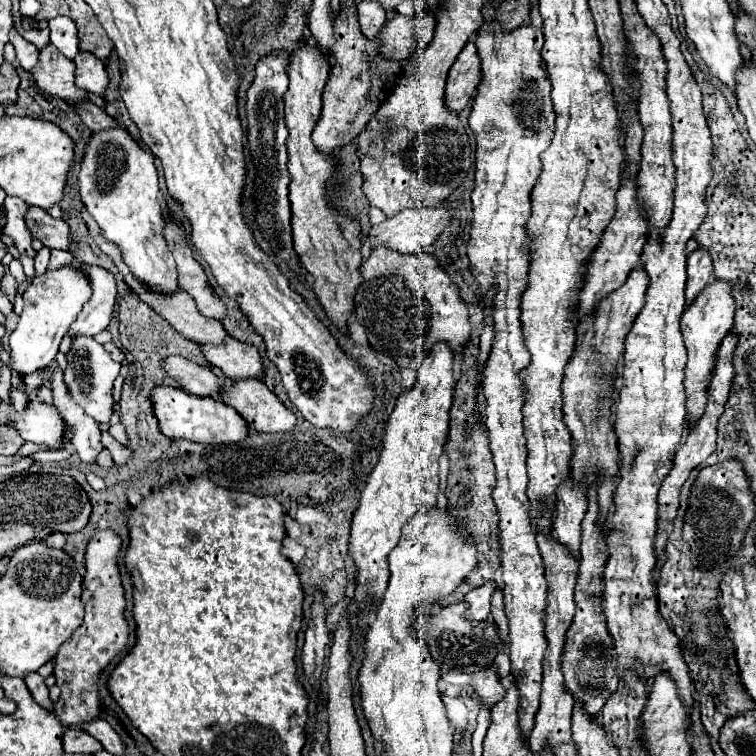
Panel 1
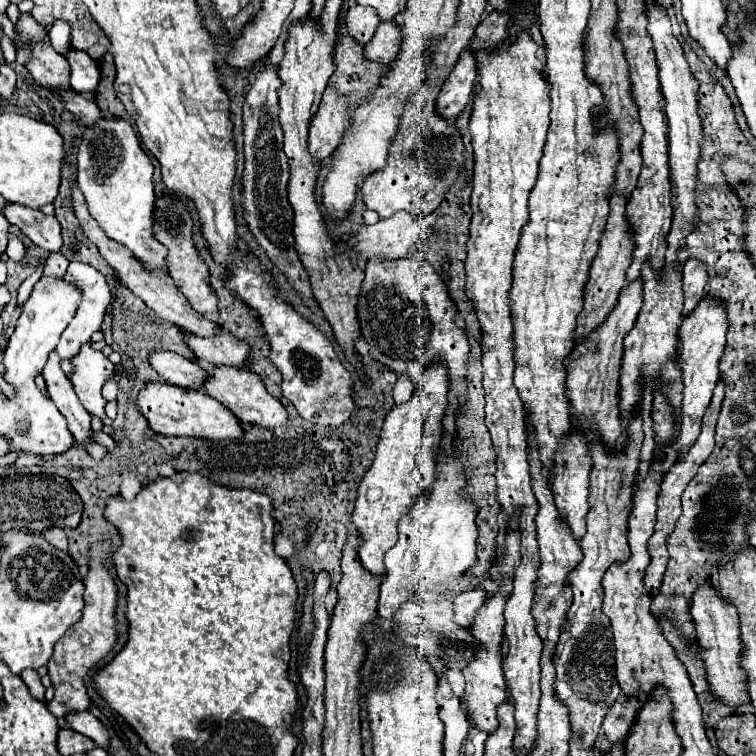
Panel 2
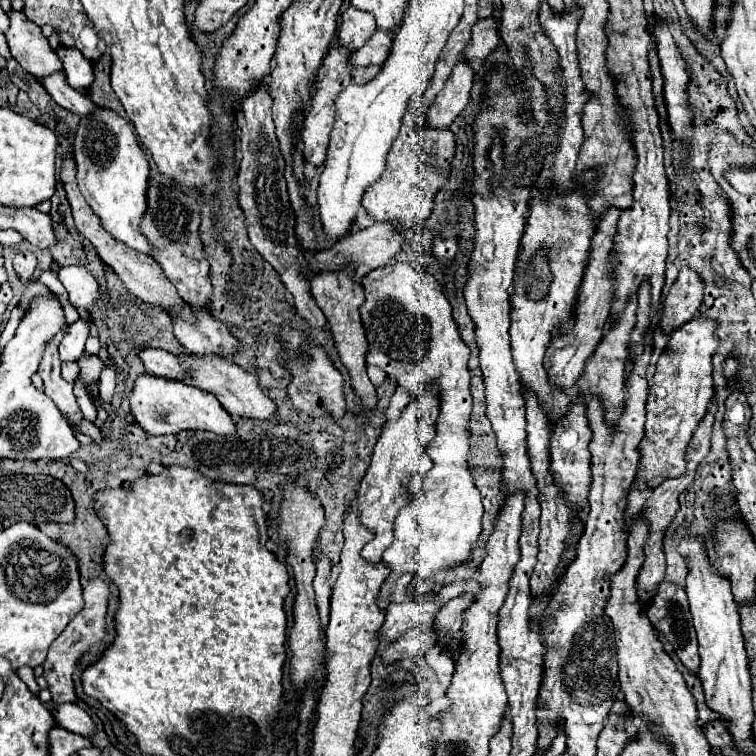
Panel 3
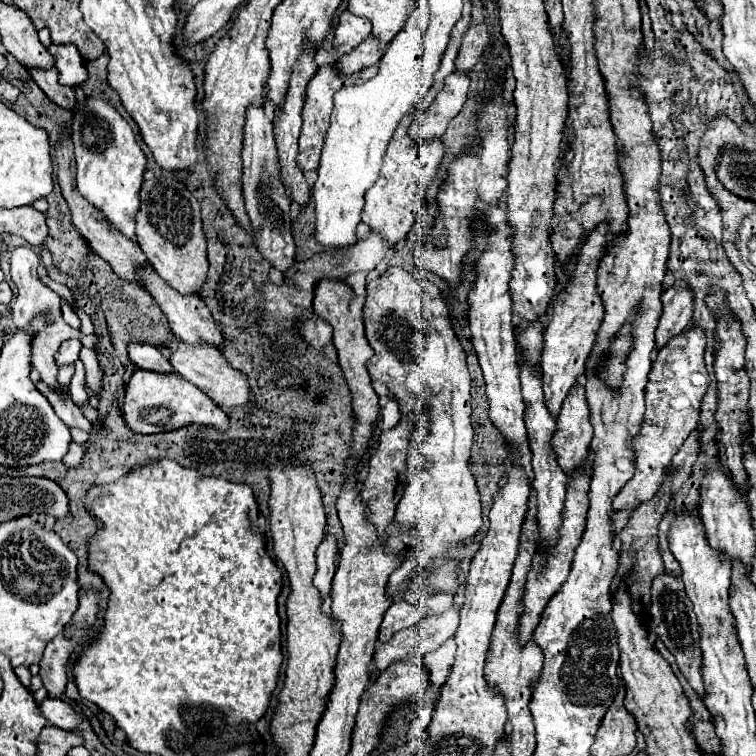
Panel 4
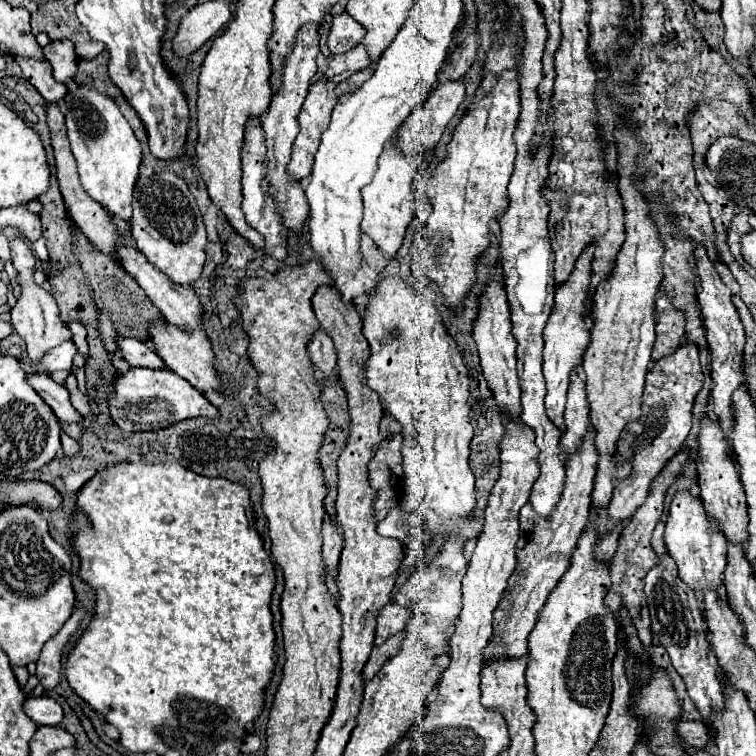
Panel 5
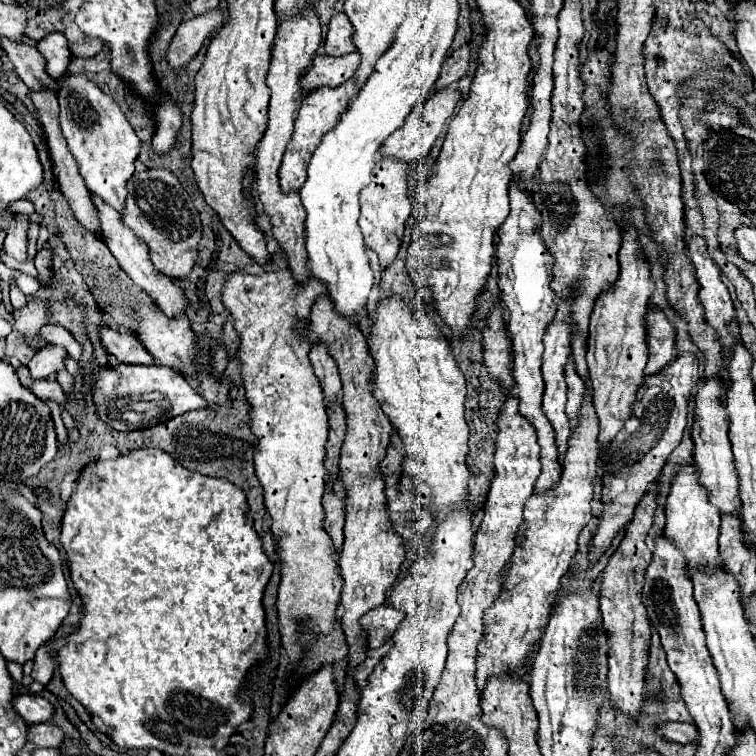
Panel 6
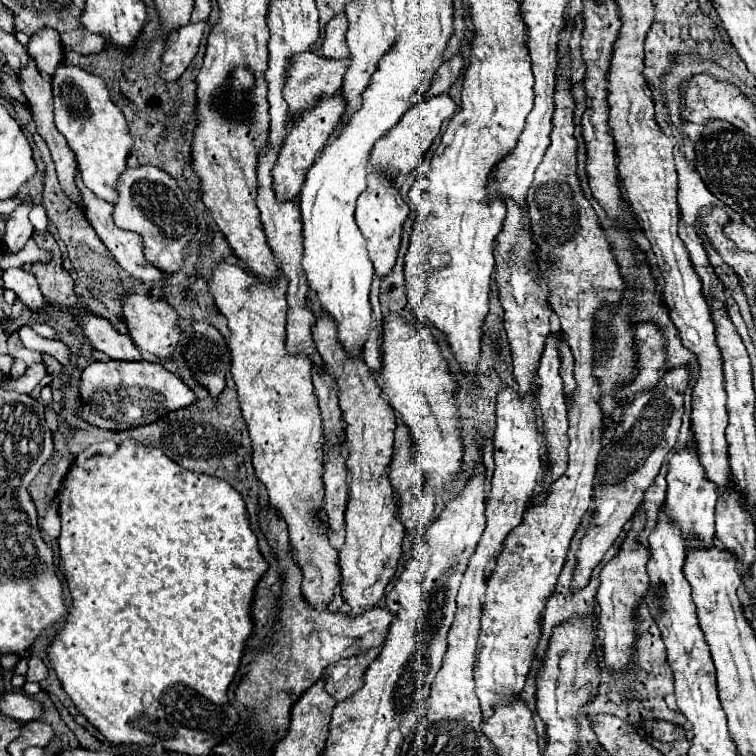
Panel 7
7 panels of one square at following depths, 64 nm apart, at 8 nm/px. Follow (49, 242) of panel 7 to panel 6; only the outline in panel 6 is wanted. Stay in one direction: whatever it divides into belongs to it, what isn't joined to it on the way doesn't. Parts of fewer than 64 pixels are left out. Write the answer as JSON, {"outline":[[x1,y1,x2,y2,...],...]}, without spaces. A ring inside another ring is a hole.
{"outline":[[44,248,44,250,40,252,40,256,34,258,36,268,38,268,38,272,40,272,40,282,48,282,48,278,50,278,50,256,52,256,50,250]]}

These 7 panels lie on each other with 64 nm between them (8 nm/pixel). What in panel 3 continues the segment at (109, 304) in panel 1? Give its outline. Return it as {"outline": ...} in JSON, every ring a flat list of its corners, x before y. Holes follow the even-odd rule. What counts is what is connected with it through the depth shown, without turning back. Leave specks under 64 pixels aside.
{"outline":[[64,266,62,270,58,270,58,278,64,284,64,288,68,290,70,304,74,308,84,308,90,314,90,310,98,306,104,298,96,276,86,268],[78,318,68,326,64,340,60,342,60,360,78,360,84,352,84,344,90,336,90,324,86,318]]}

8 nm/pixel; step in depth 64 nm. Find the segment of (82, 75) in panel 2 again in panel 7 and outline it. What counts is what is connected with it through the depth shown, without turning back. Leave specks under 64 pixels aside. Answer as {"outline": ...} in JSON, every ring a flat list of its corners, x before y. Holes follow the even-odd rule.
{"outline":[[50,28,40,30,36,36,30,38,28,52,34,56,38,70,48,76,52,76,52,72,56,72,56,68,64,62,64,48,60,34]]}

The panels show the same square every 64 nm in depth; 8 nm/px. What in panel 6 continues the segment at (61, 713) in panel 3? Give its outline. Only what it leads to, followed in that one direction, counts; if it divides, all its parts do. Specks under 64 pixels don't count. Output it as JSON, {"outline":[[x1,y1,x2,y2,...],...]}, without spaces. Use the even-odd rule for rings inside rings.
{"outline":[[20,694,14,698,14,710,28,722,28,724,40,724,40,722,52,722,54,718,54,706,36,694]]}

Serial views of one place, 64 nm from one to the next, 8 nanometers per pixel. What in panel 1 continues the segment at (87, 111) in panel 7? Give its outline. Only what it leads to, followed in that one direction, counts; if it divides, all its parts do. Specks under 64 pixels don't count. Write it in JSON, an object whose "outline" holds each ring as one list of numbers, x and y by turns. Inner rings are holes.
{"outline":[[124,128,102,130,100,134,94,134,86,146,78,180,88,214,98,222,102,236,120,248,122,260,134,278,142,280,154,294,180,292,176,262,164,240,166,222,158,200,158,168,152,154,144,152]]}

